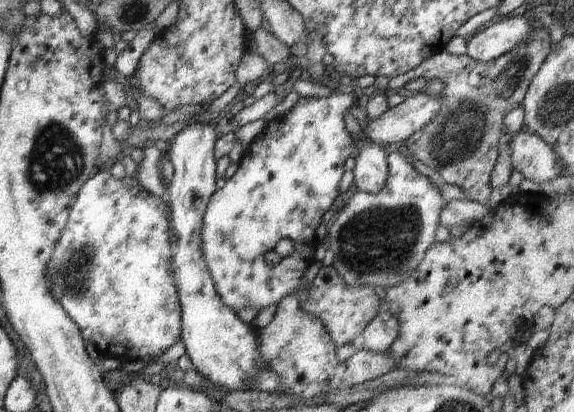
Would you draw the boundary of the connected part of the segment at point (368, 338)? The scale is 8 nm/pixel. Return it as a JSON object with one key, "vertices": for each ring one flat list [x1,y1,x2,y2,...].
{"vertices":[[380,312,361,335,364,350,377,353,387,352,399,336,397,318,389,312]]}

